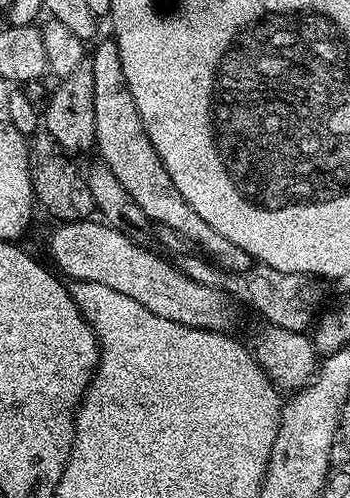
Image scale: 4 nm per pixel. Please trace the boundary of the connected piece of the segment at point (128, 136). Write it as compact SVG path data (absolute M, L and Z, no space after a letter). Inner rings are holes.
M116 41L101 42L91 52L91 63L94 70L94 124L95 124L95 150L101 154L100 161L104 162L119 184L127 188L131 200L147 212L149 221L154 224L166 225L179 232L186 243L192 244L200 253L208 256L218 267L222 266L225 272L246 271L251 265L251 259L243 248L231 244L183 196L179 196L179 188L175 188L175 180L167 176L167 168L163 168L163 160L155 152L147 132L143 128L143 120L135 108L135 100L127 88L127 76L123 76L123 60L119 60L119 48Z

